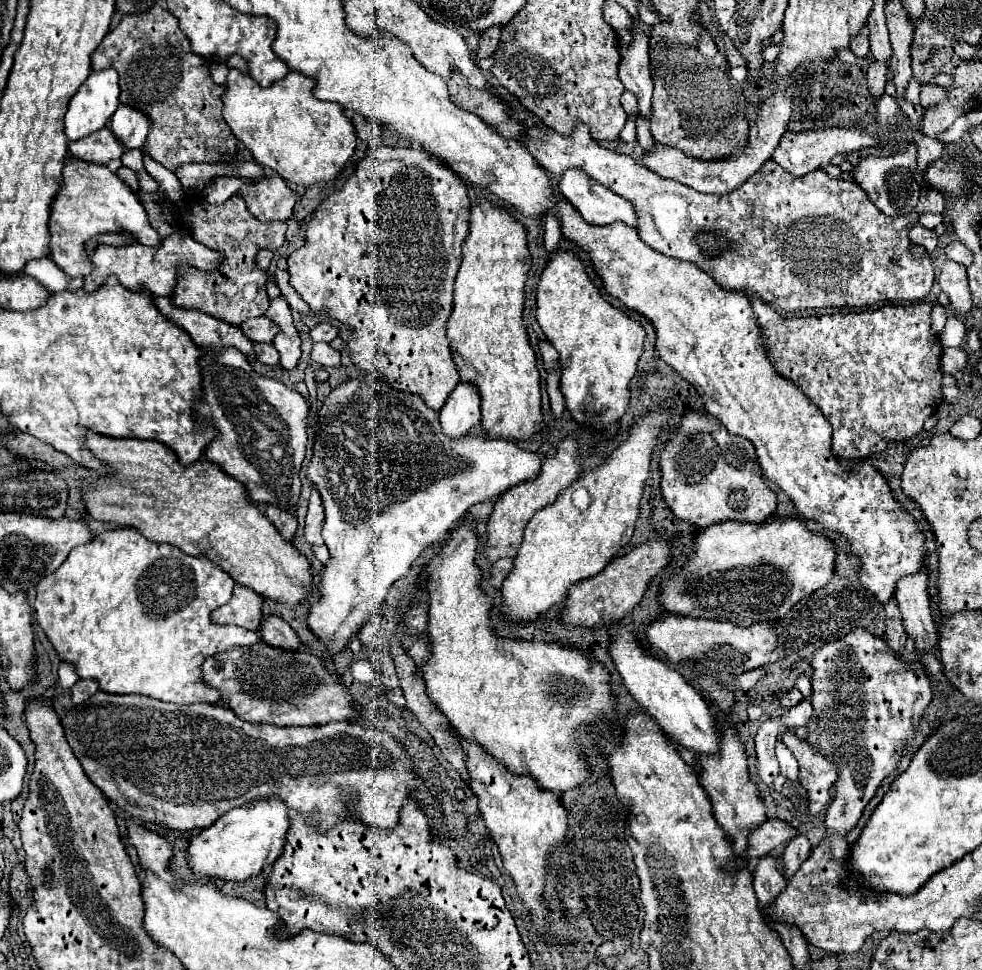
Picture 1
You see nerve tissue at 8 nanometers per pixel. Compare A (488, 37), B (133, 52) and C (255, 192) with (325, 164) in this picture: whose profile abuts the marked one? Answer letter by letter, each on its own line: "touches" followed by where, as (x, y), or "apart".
A: apart
B: touches (224, 118)
C: touches (279, 175)

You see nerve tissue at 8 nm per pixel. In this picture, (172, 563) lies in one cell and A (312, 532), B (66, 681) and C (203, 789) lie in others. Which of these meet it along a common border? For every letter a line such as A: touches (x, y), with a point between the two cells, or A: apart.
A: apart
B: touches (74, 666)
C: touches (160, 699)

